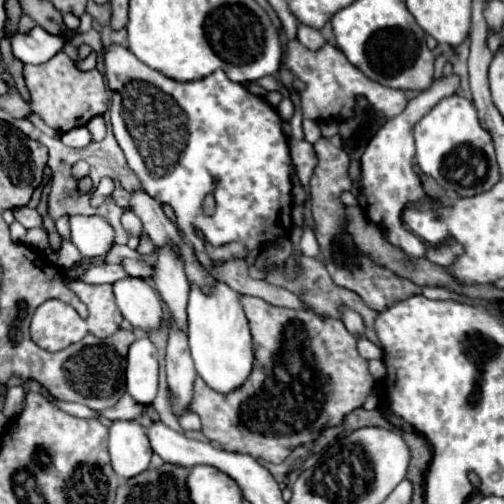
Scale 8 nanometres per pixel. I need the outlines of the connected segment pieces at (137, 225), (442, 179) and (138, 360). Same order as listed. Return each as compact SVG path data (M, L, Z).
M125 210L123 212L123 218L121 218L121 224L125 228L127 234L131 236L141 236L143 234L143 228L141 228L141 220L131 212L131 210Z
M459 94L443 98L415 124L415 148L423 174L435 178L439 186L447 192L457 192L461 198L489 192L501 180L491 134L481 126L477 108Z
M147 336L137 338L129 346L125 376L127 376L127 392L139 404L149 406L157 396L159 362L157 362L157 348Z

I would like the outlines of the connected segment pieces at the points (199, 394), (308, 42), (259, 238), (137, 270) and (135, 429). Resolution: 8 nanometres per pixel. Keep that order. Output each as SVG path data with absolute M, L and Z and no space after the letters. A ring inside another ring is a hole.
M241 296L241 304L251 326L253 344L257 344L253 372L241 388L225 396L209 390L207 384L197 378L191 410L199 414L203 422L201 432L211 442L221 444L223 450L249 454L255 460L261 458L265 462L279 464L291 454L293 448L317 440L327 426L339 426L349 412L363 406L375 380L369 374L367 360L357 352L355 336L345 330L341 320L323 318L315 312L305 310L277 308L255 296Z
M299 24L297 38L299 38L299 42L301 42L305 48L309 48L309 50L319 50L319 48L325 44L325 38L321 36L319 30L309 28L309 26L303 26L303 24Z
M123 46L107 48L105 78L113 94L109 108L113 134L129 168L151 198L175 210L177 228L197 252L205 250L205 242L211 246L241 242L247 252L253 252L291 234L291 178L295 166L289 156L289 138L283 132L283 120L277 108L261 96L251 94L243 84L231 82L223 70L215 70L195 82L177 82L151 70ZM207 194L213 194L217 202L217 212L213 216L203 214L203 200ZM197 228L203 232L205 240L195 234Z
M125 260L123 266L131 276L137 276L137 278L151 278L153 276L153 266L145 264L143 260Z
M117 420L109 428L109 454L115 474L133 478L149 468L153 450L141 424Z

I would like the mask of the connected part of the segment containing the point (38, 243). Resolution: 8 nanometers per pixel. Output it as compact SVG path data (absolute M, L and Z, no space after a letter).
M33 228L33 230L27 230L27 244L33 246L33 248L39 248L39 250L45 250L47 246L47 232L43 228Z

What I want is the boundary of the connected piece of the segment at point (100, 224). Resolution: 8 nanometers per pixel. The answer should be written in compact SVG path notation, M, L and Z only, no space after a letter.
M71 216L71 242L81 256L93 258L113 246L113 228L101 216Z

